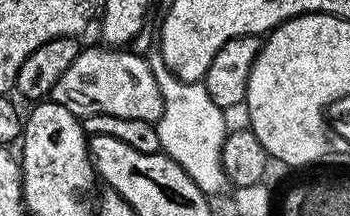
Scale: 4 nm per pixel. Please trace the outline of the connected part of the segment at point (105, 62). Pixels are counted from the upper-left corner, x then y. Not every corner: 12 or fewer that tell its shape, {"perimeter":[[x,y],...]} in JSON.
{"perimeter":[[81,49],[50,92],[73,116],[156,123],[143,55]]}

